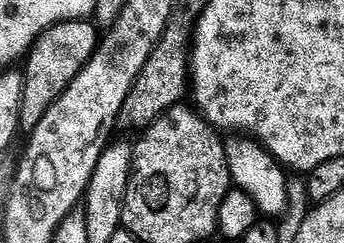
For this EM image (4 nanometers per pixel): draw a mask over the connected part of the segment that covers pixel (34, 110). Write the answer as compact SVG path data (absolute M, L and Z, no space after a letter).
M89 20L60 22L44 31L33 43L25 58L25 88L20 123L27 130L33 130L44 118L45 112L51 110L66 93L71 80L79 74L81 68L93 56L99 44L99 30Z

